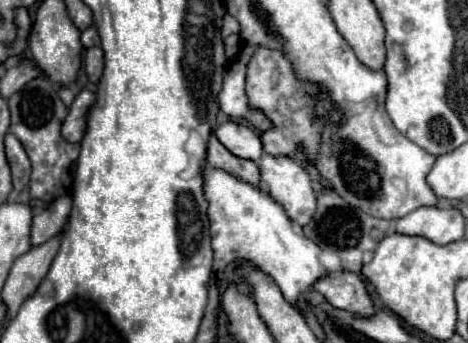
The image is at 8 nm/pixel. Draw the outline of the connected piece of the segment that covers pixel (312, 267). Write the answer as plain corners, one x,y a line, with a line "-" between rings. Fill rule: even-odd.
203,168
203,194
205,200
209,202
207,216
211,224
213,275
220,273
222,268
237,257
246,259
259,266
263,272
267,272
279,286
281,294
297,308
299,292
307,292
313,286
315,278
319,278
319,274
323,274
325,270
323,264
319,262
319,252
321,252
319,246
307,236
295,234
283,206
277,204
269,192
263,192
259,186
243,182
221,168
-
249,234
251,234
251,242
249,242

